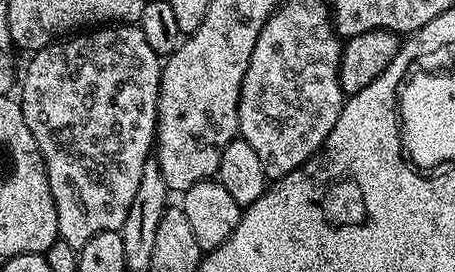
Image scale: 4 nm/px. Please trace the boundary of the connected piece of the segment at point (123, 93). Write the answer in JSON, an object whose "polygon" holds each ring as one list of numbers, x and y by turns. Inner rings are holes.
{"polygon":[[105,24,100,28,90,29,88,32,77,32,64,40,58,40,36,51,33,58,25,66,25,75,19,78,19,101,23,120,27,120,27,128,31,128,31,136,35,136,35,144,39,144,39,152,45,161,45,175,51,188,51,196,55,200,55,212,57,213,57,232,60,241,71,244,71,248,80,251,91,236,97,236,99,232,108,230,120,231,127,212,131,209,131,202,135,192,139,189,139,182,143,175,143,166,151,158,151,151,155,146,157,137,157,101,159,100,159,88,161,87,162,59,151,52,151,44,147,44,147,36,143,36,140,25,137,24]]}

